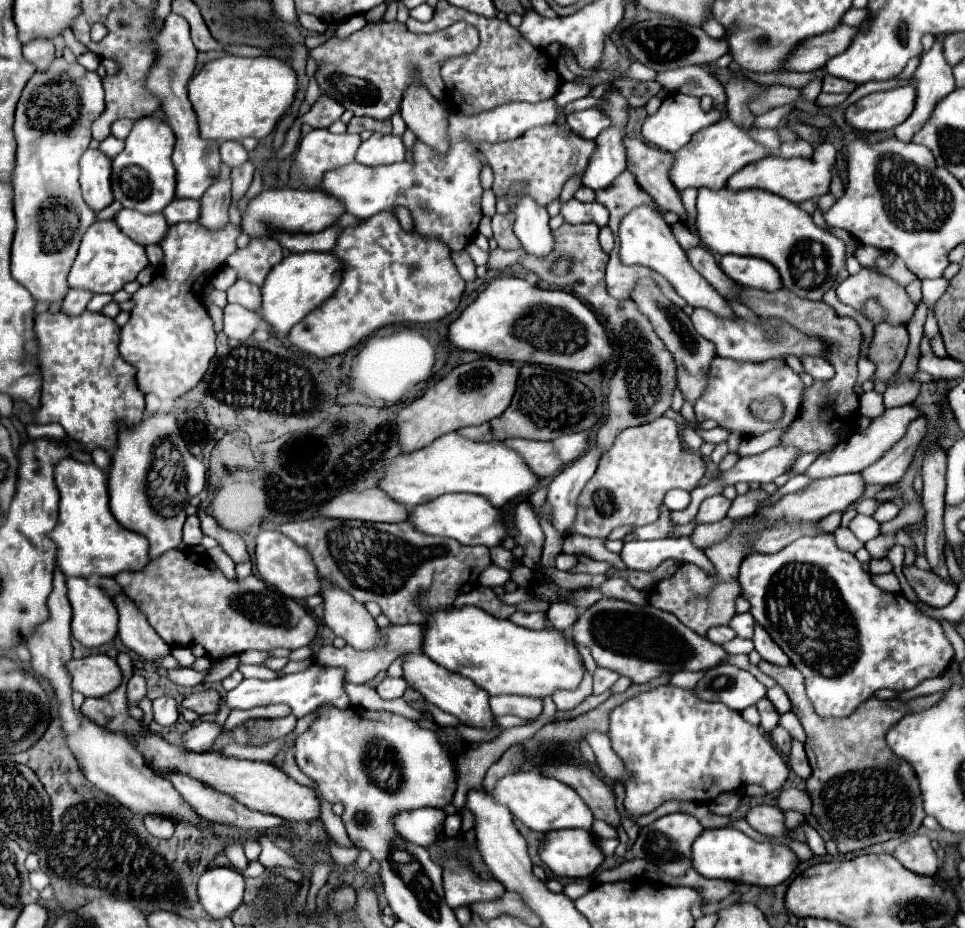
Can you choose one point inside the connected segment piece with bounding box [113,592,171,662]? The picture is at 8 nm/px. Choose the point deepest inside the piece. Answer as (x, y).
(135, 632)

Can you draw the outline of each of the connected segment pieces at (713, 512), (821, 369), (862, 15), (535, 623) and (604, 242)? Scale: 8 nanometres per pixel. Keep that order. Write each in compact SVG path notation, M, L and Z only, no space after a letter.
M723 494L719 496L711 496L707 500L703 500L697 516L695 516L695 522L697 524L709 524L709 522L717 522L721 518L727 516L727 510L731 508L731 500L725 498Z
M803 356L801 358L803 366L805 366L805 372L811 374L815 380L829 380L835 376L835 368L831 366L831 362L827 358L821 358L821 356Z
M851 8L843 14L841 18L841 24L849 24L849 26L859 26L861 22L865 22L867 18L867 10L857 10L857 8Z
M517 610L509 616L509 620L517 626L529 628L529 630L543 630L545 628L545 614L543 612L523 612Z
M603 226L599 232L599 243L603 251L606 253L610 253L613 249L615 241L614 235L611 234L611 230L609 230L609 226Z

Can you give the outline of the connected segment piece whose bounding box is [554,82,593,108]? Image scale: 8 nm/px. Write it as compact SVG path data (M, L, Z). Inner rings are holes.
M563 82L554 100L559 108L579 98L587 97L593 88L587 84Z

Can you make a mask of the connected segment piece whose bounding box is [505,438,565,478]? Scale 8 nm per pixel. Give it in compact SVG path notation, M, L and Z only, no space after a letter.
M511 438L511 440L505 440L505 444L509 444L517 452L521 452L521 456L529 464L529 468L533 468L533 472L537 472L541 478L553 476L555 472L559 472L565 466L563 460L555 454L555 448L551 442Z

